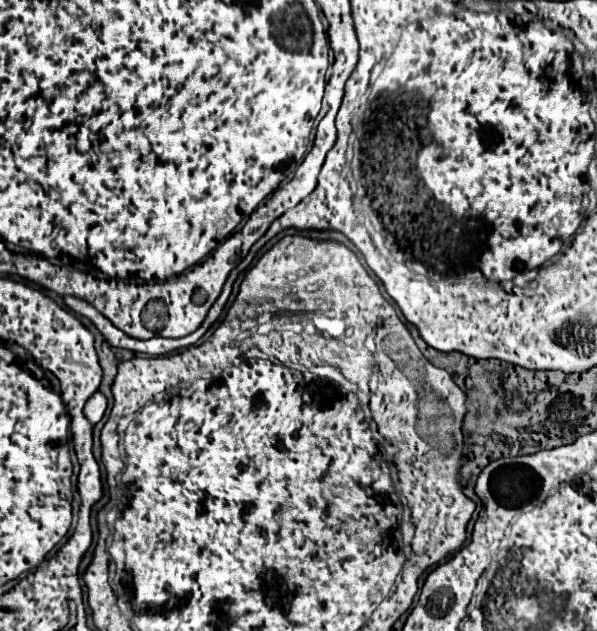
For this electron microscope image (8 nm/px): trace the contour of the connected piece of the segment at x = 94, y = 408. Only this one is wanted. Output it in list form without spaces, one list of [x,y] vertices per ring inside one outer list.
[[[96,392],[96,394],[88,400],[88,404],[86,404],[86,408],[84,408],[84,414],[86,414],[86,418],[88,418],[92,424],[98,424],[98,422],[102,420],[104,412],[106,412],[106,406],[108,406],[106,396],[104,396],[102,392]]]

